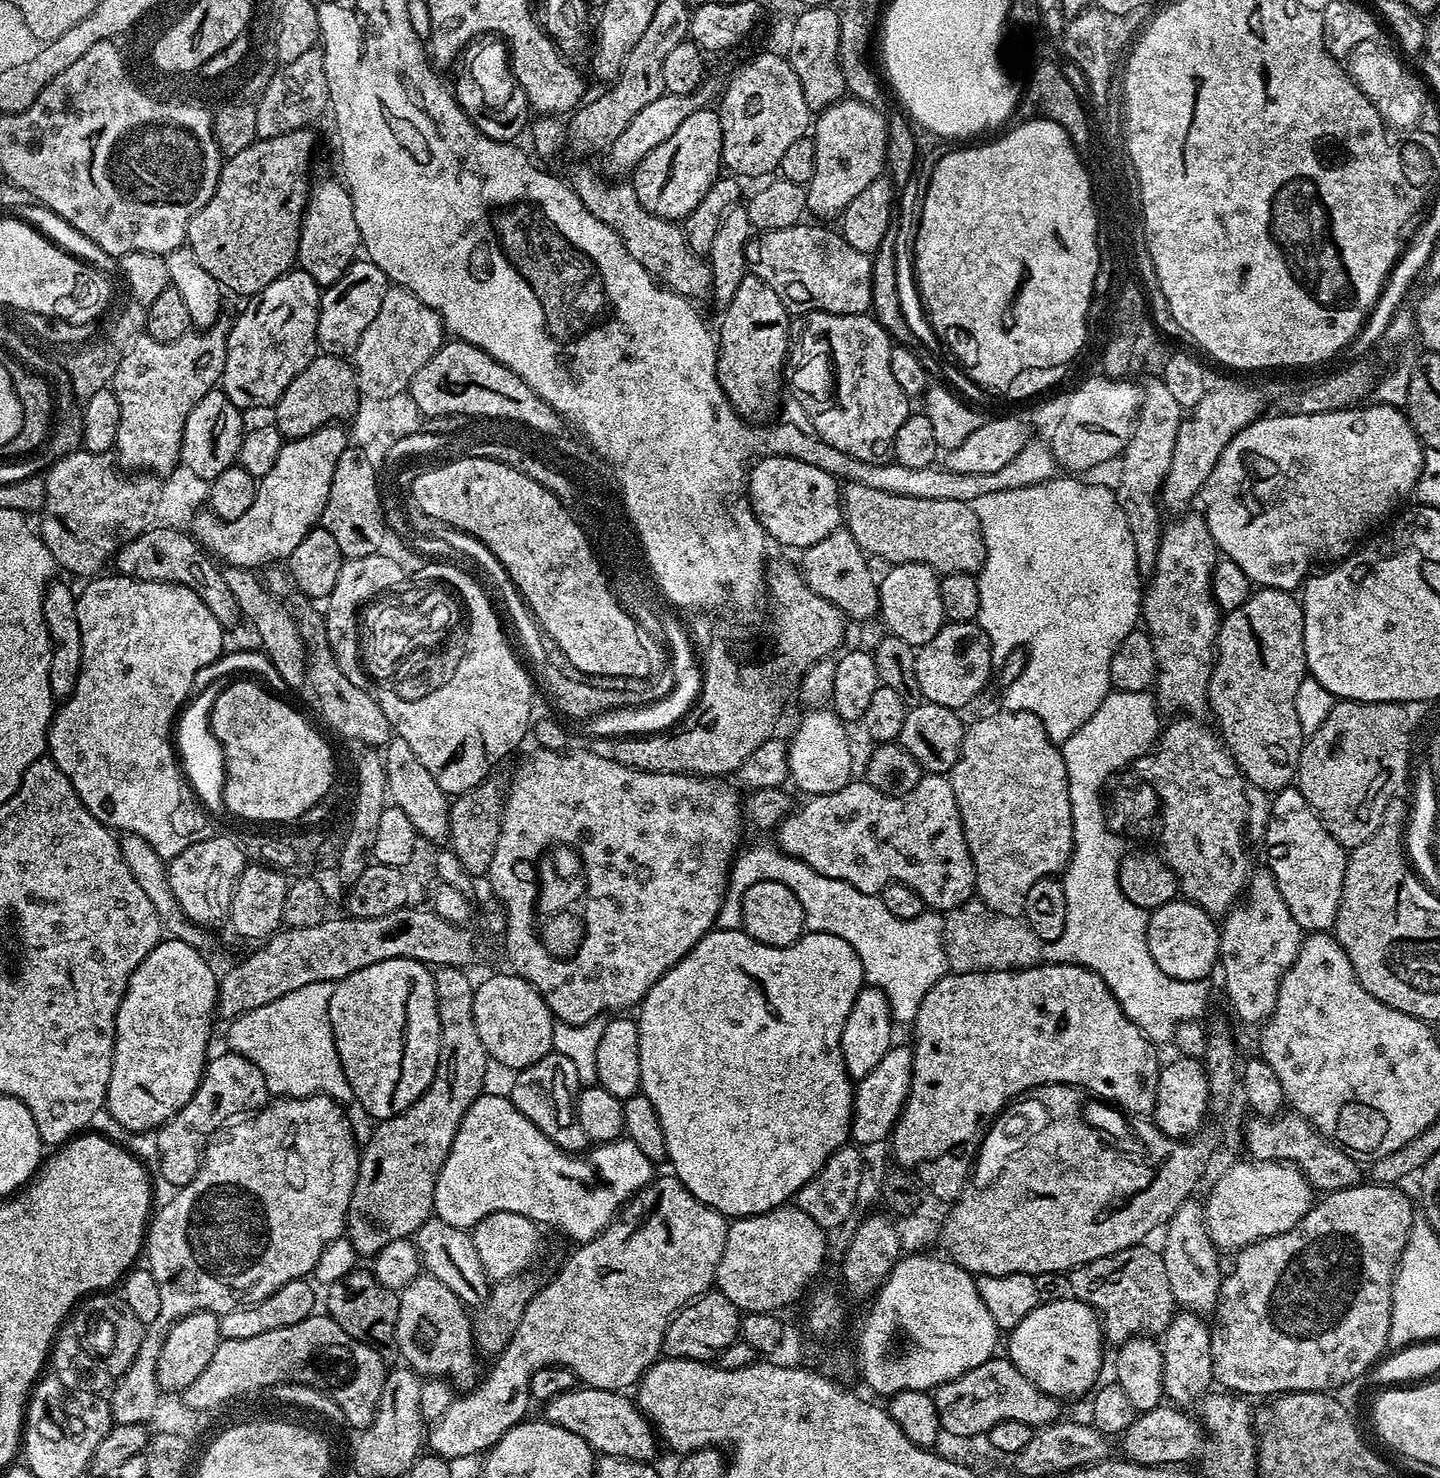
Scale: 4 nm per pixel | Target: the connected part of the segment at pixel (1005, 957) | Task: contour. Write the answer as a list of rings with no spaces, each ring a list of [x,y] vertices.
[[[979,902],[951,908],[944,919],[944,949],[952,972],[1015,971],[1035,967],[1043,957],[1043,941],[1021,917],[1000,916]]]

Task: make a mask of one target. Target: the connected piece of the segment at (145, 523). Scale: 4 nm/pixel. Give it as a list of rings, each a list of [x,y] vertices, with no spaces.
[[[77,450],[69,456],[64,456],[60,460],[55,461],[51,465],[53,468],[46,472],[44,476],[44,485],[46,486],[46,502],[42,511],[39,513],[40,528],[38,524],[38,535],[44,541],[44,545],[52,551],[52,557],[56,560],[57,565],[62,569],[65,568],[68,572],[73,572],[76,576],[84,576],[83,578],[92,578],[101,571],[100,567],[104,563],[111,561],[115,557],[116,551],[126,542],[130,542],[134,538],[138,538],[143,532],[149,532],[157,523],[156,513],[159,502],[159,492],[162,485],[161,479],[154,474],[122,474],[121,469],[114,463],[111,455],[102,452],[85,452]]]

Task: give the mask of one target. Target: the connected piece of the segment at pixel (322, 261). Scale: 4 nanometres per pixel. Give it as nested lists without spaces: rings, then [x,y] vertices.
[[[332,180],[322,181],[317,188],[315,185],[304,210],[304,219],[300,221],[300,241],[296,251],[299,267],[310,274],[310,278],[314,278],[317,286],[327,286],[338,282],[338,278],[346,274],[361,248],[358,222],[354,222],[352,195],[347,187],[340,182],[335,184]]]

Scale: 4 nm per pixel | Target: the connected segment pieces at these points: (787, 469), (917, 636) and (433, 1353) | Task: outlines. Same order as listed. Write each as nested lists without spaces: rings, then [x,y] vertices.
[[[766,456],[751,465],[746,481],[746,495],[752,512],[765,533],[788,548],[805,550],[822,541],[842,524],[842,488],[835,475],[827,468],[819,468],[806,460],[795,460],[792,456]]]
[[[898,564],[887,569],[889,572],[885,574],[884,581],[883,578],[879,581],[879,593],[880,593],[880,609],[879,609],[879,619],[882,621],[885,629],[891,635],[902,638],[902,642],[910,642],[913,646],[919,646],[930,642],[937,634],[940,628],[943,628],[946,621],[944,619],[944,611],[942,610],[942,594],[940,593],[940,576],[933,568],[928,564]]]
[[[421,1274],[398,1292],[398,1316],[394,1331],[394,1344],[404,1355],[404,1364],[417,1377],[449,1376],[452,1380],[468,1380],[476,1372],[472,1361],[474,1333],[465,1305],[442,1286],[433,1276]]]

